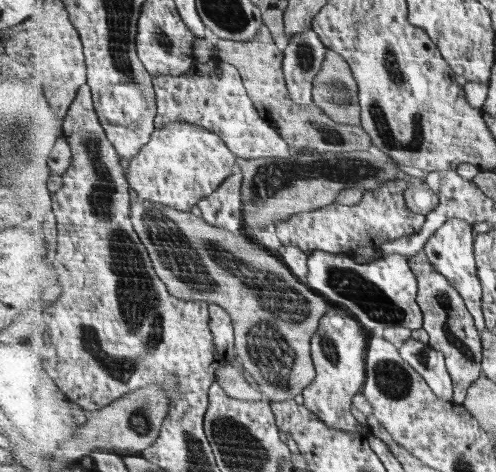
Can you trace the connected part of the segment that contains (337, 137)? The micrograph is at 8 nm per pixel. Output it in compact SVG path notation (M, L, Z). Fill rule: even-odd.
M264 25L252 41L230 41L216 39L219 58L237 66L244 80L248 96L263 118L267 119L277 132L299 154L304 148L325 152L359 152L374 149L372 138L362 125L343 125L332 119L318 104L303 105L292 100L285 81L284 51L272 38L268 27Z

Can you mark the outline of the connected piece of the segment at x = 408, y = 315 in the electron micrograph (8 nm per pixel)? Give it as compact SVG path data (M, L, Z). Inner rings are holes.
M320 250L309 254L308 264L308 285L332 305L347 309L373 336L382 336L386 328L393 326L411 330L424 328L424 310L417 302L420 283L405 255L391 254L359 264L348 255Z

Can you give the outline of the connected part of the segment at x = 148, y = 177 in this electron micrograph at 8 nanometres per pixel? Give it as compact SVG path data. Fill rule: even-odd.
M177 121L156 129L148 144L130 160L126 177L139 197L189 212L232 176L238 168L235 156L220 135L204 126Z

